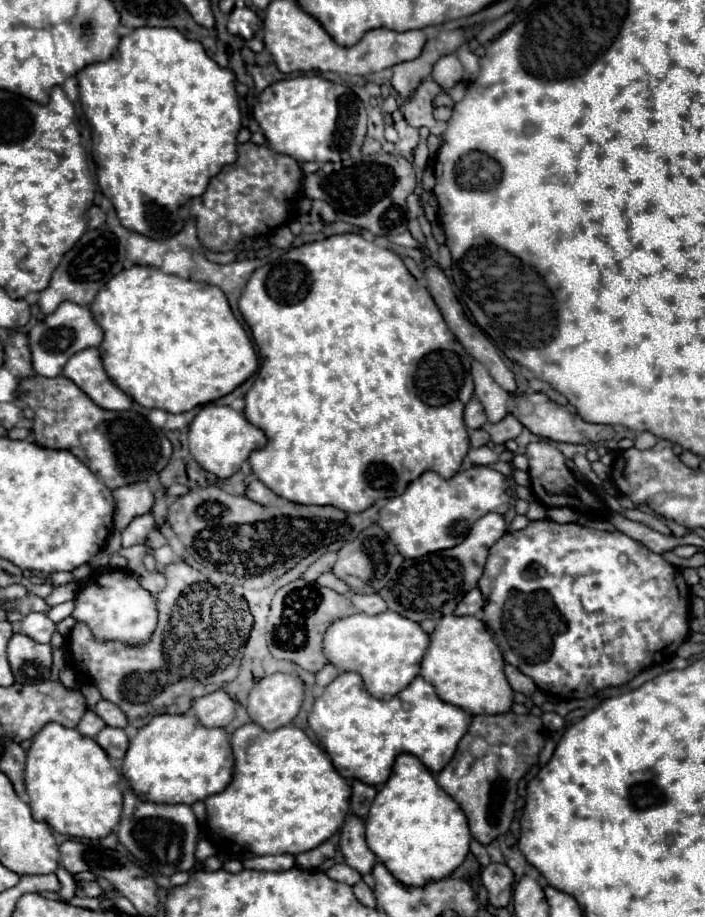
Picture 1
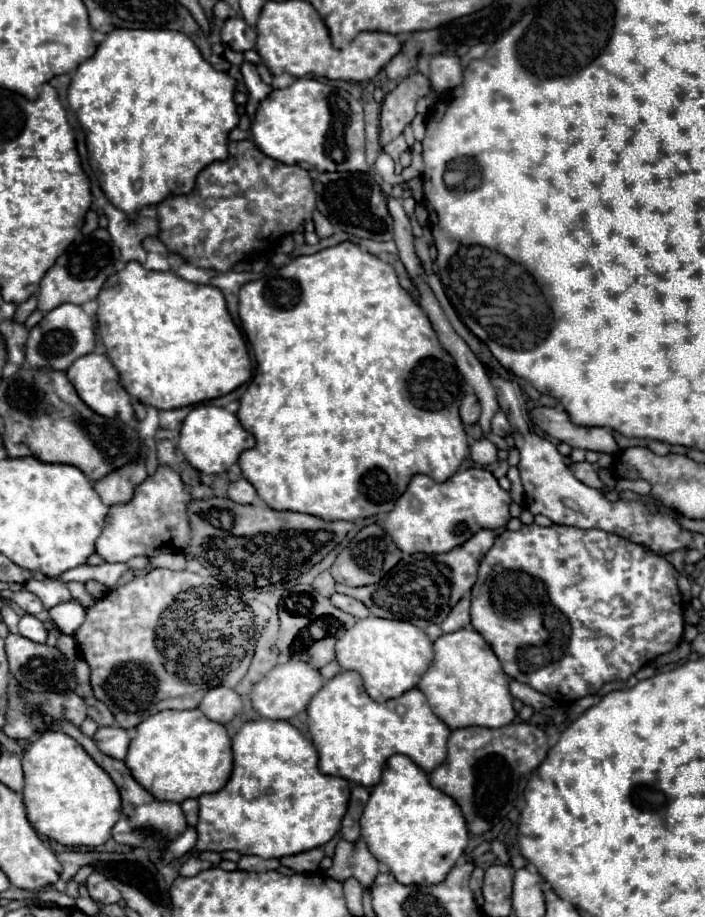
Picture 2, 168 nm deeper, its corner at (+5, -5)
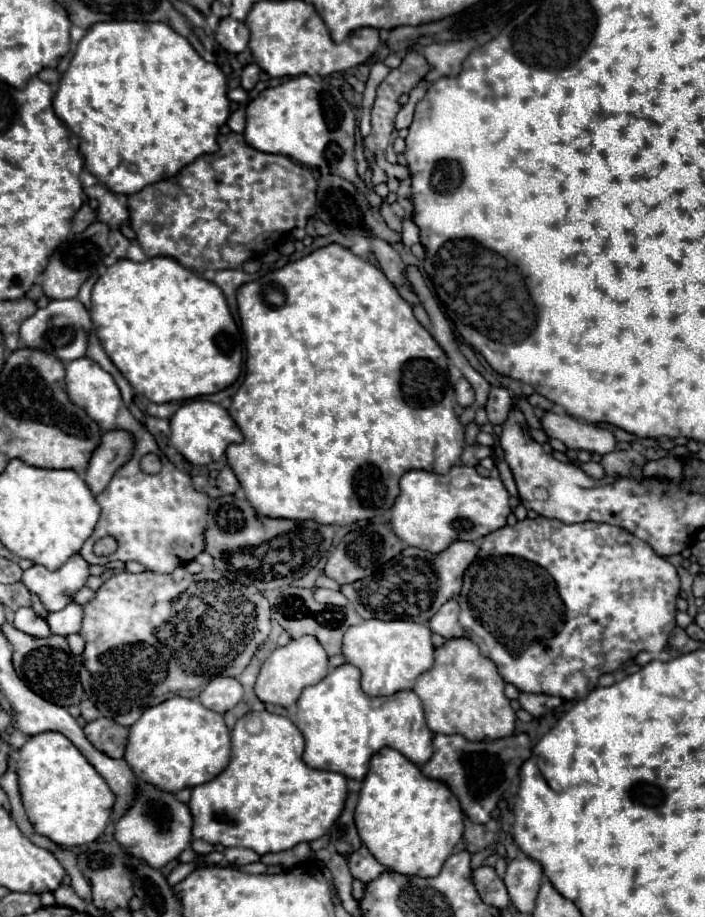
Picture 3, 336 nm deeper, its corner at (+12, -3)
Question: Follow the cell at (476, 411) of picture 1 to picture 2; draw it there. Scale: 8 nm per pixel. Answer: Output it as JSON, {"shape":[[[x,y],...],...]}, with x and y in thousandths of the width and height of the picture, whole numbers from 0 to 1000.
{"shape":[[[661,431],[661,433],[655,435],[652,455],[655,455],[655,461],[658,461],[658,463],[672,463],[672,461],[678,461],[681,442],[678,442],[675,431]]]}

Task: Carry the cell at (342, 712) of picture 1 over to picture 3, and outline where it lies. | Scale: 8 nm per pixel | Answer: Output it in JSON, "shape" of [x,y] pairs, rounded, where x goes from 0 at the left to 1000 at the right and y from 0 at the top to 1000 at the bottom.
{"shape":[[[489,723],[484,727],[470,730],[470,734],[452,745],[433,749],[433,754],[421,762],[421,778],[418,778],[418,791],[424,793],[433,807],[430,830],[444,839],[467,839],[509,852],[521,843],[523,828],[540,815],[557,815],[591,834],[606,832],[614,823],[614,815],[611,815],[614,799],[603,788],[597,762],[586,754],[566,754],[566,756],[557,756],[555,760],[523,760],[515,756],[509,740],[512,740],[512,732]]]}

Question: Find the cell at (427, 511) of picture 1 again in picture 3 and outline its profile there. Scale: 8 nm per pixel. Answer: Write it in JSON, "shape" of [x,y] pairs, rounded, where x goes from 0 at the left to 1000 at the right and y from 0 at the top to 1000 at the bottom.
{"shape":[[[645,507],[637,516],[620,518],[611,514],[577,514],[569,520],[569,540],[555,553],[555,577],[557,581],[583,597],[594,597],[611,603],[626,603],[643,590],[679,590],[691,581],[705,579],[719,573],[719,564],[725,559],[722,538],[713,531],[711,522],[682,520],[671,509]]]}

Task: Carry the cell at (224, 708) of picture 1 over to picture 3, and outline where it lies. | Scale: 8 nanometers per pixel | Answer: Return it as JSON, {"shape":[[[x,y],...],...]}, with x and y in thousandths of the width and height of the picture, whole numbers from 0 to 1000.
{"shape":[[[308,738],[299,740],[296,747],[282,758],[282,764],[308,778],[319,778],[330,773],[345,760],[345,749],[333,738]]]}

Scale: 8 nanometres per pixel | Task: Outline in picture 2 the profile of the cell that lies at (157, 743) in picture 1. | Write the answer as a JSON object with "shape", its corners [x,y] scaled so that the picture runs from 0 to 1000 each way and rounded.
{"shape":[[[281,773],[227,775],[193,793],[176,832],[216,869],[258,876],[289,865],[306,865],[321,856],[329,843],[326,804],[318,791],[292,784]]]}

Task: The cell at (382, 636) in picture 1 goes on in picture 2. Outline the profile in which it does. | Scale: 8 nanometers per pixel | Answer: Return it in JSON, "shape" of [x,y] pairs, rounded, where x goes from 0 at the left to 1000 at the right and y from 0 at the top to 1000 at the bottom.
{"shape":[[[525,671],[519,675],[508,675],[505,682],[482,695],[477,701],[477,721],[488,732],[511,734],[519,756],[530,764],[545,767],[593,747],[599,734],[613,721],[613,701],[596,684],[579,677],[556,677]]]}

